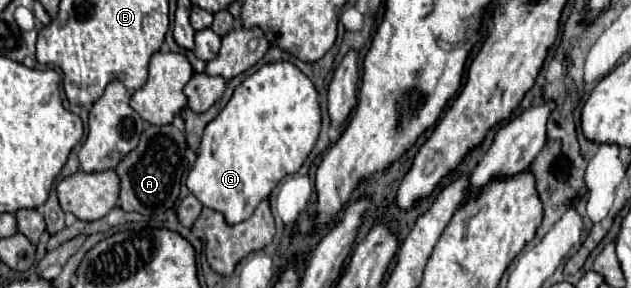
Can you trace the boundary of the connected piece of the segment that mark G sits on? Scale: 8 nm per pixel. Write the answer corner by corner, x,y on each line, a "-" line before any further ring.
291,61
267,63
233,91
233,97
225,109
205,127
197,161
187,177
187,187
205,207
223,213
229,225
241,223
253,215
259,201
267,199
285,175
297,173
301,169
319,137
319,129
321,107
313,81

